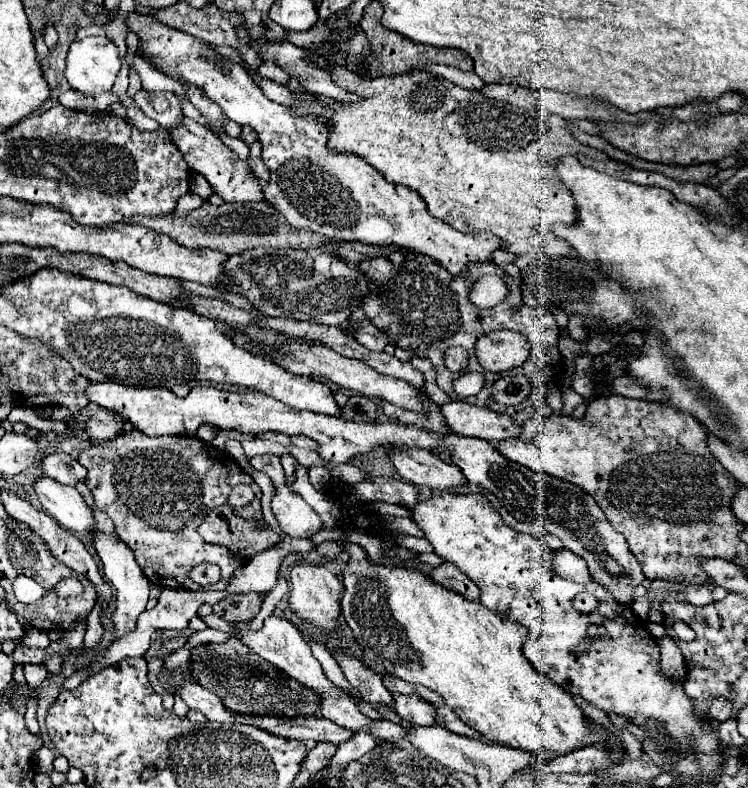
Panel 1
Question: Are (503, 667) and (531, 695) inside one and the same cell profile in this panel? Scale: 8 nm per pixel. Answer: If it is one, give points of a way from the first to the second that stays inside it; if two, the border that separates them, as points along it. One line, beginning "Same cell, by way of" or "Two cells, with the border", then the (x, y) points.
Same cell, by way of (520, 679)

